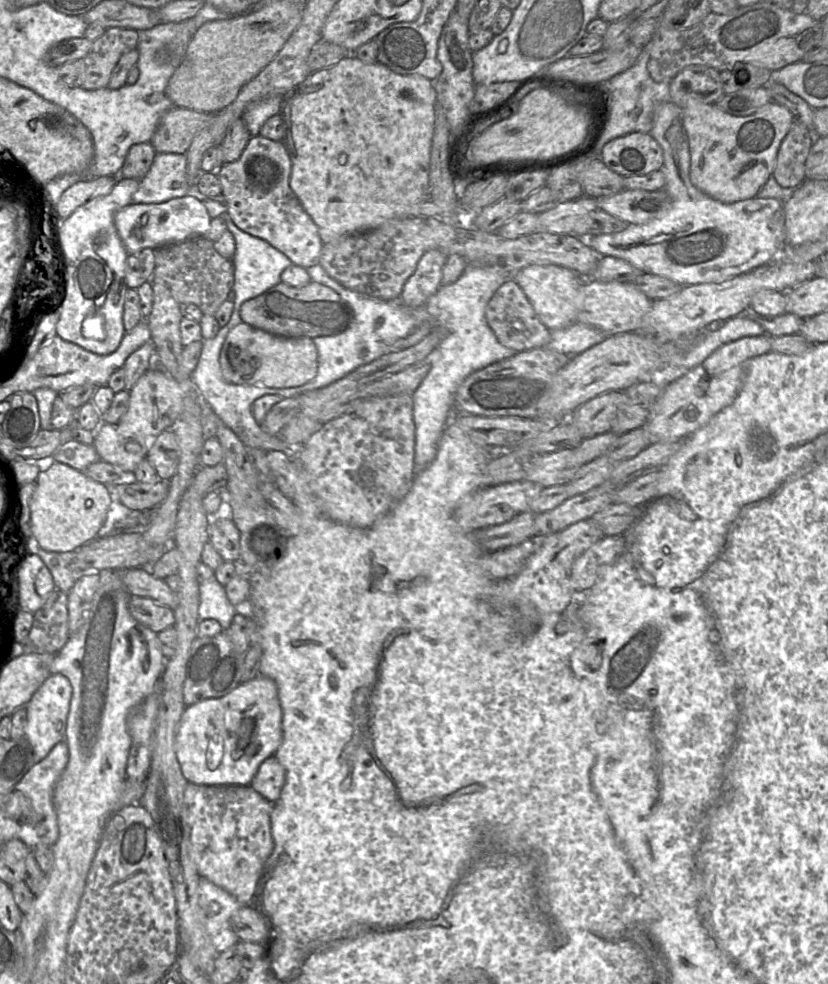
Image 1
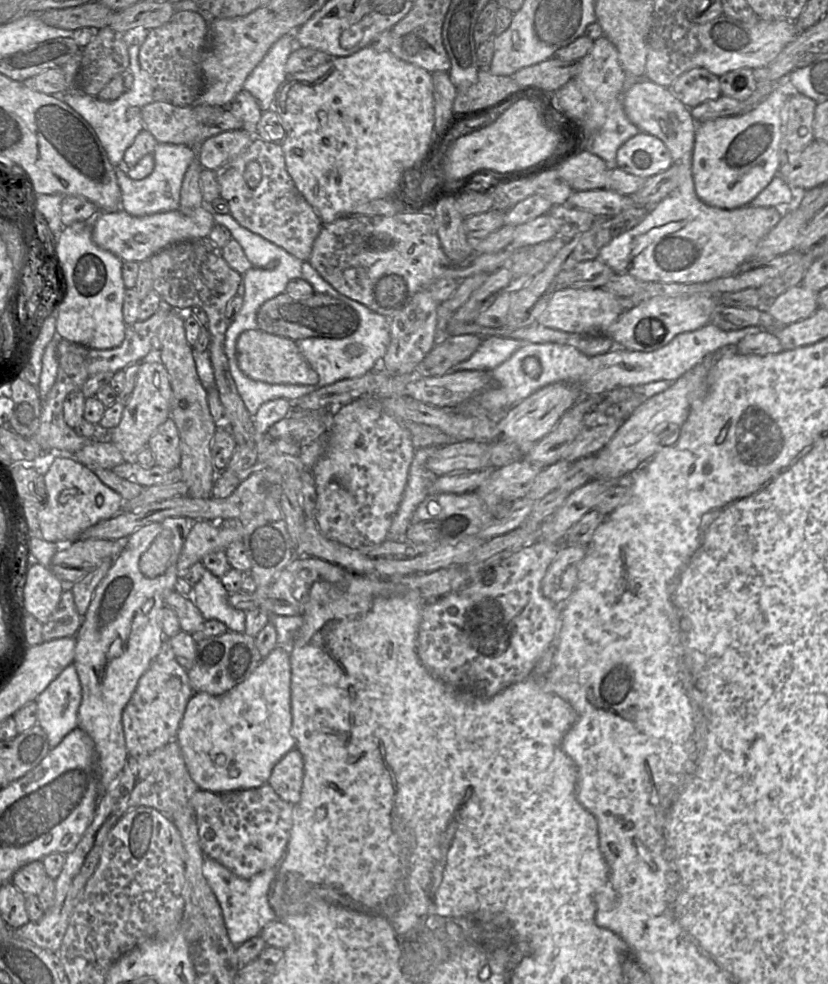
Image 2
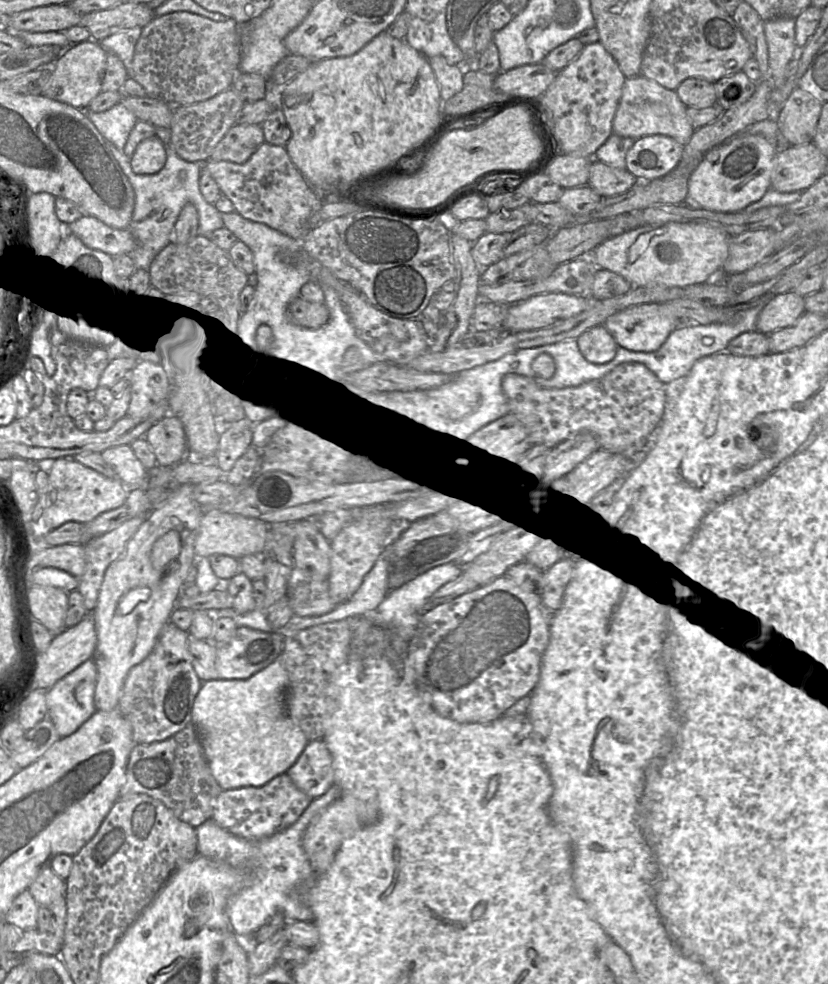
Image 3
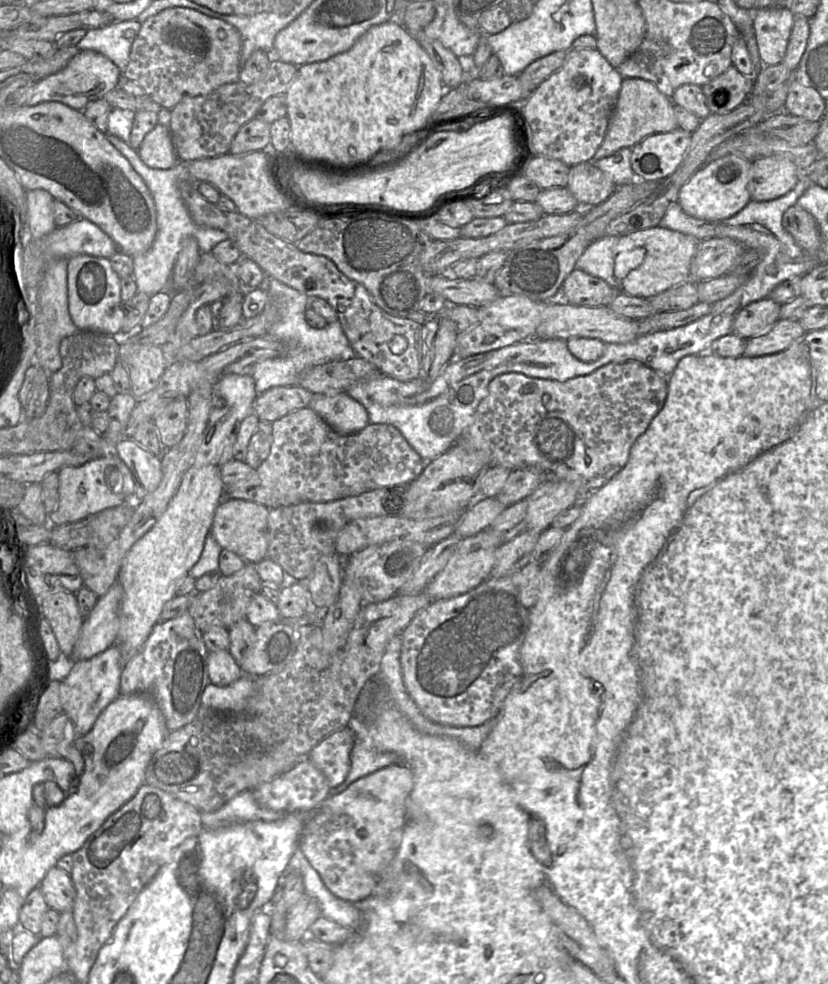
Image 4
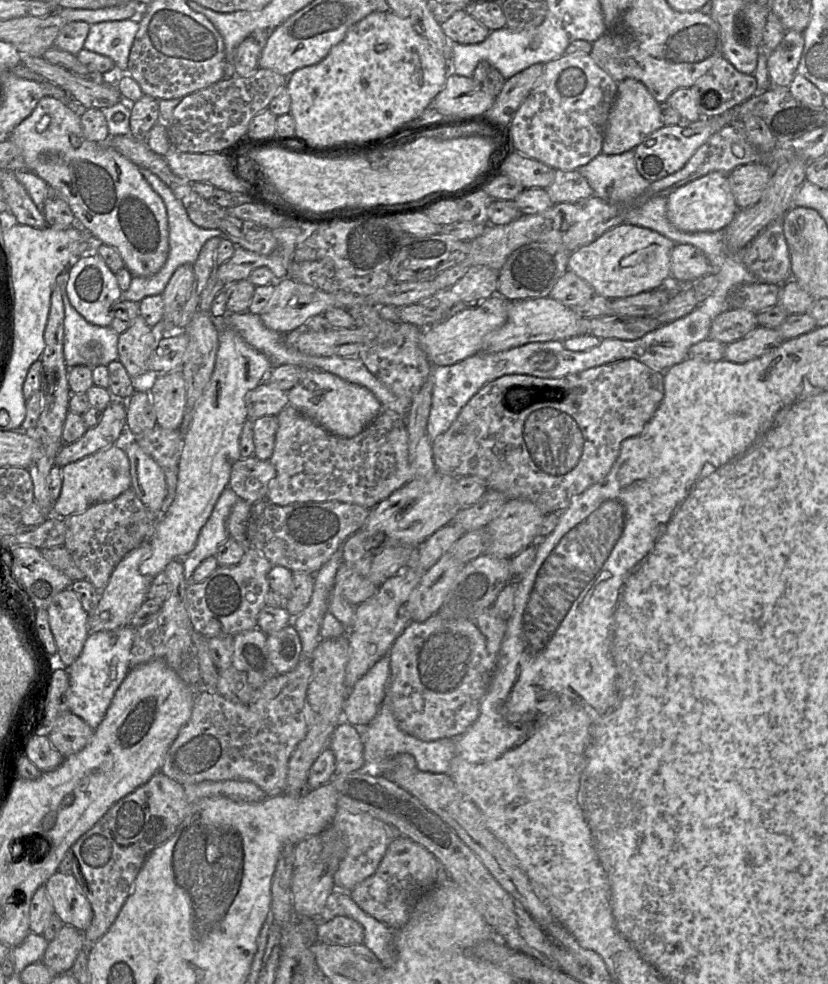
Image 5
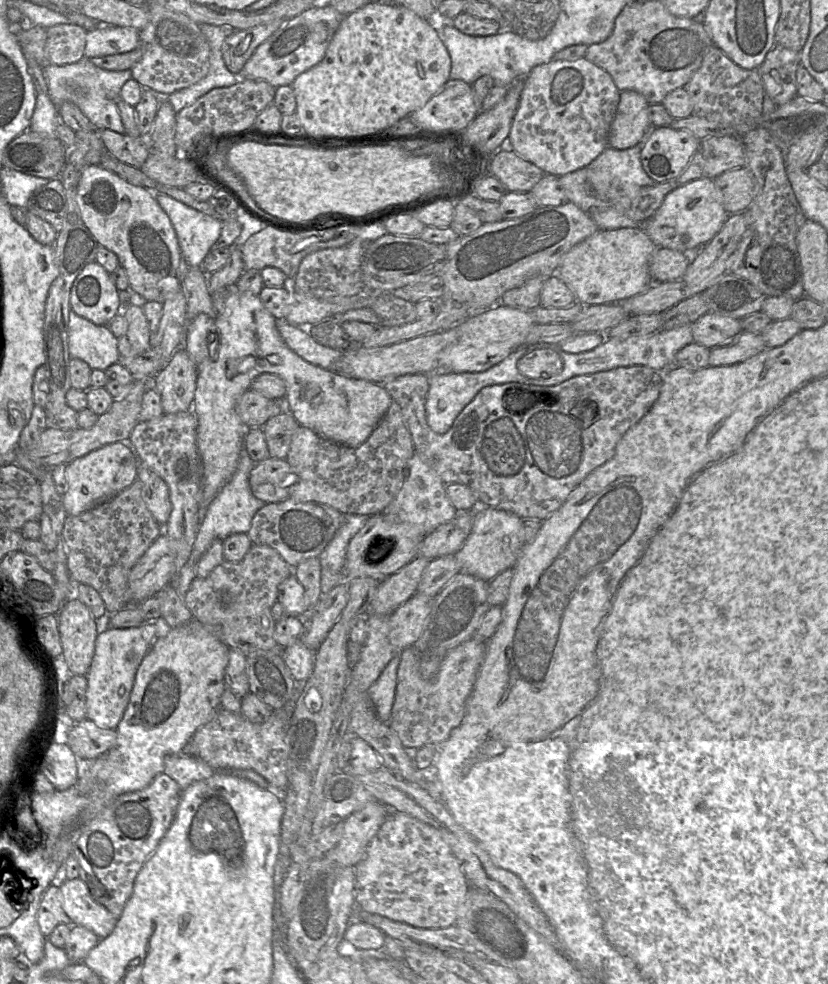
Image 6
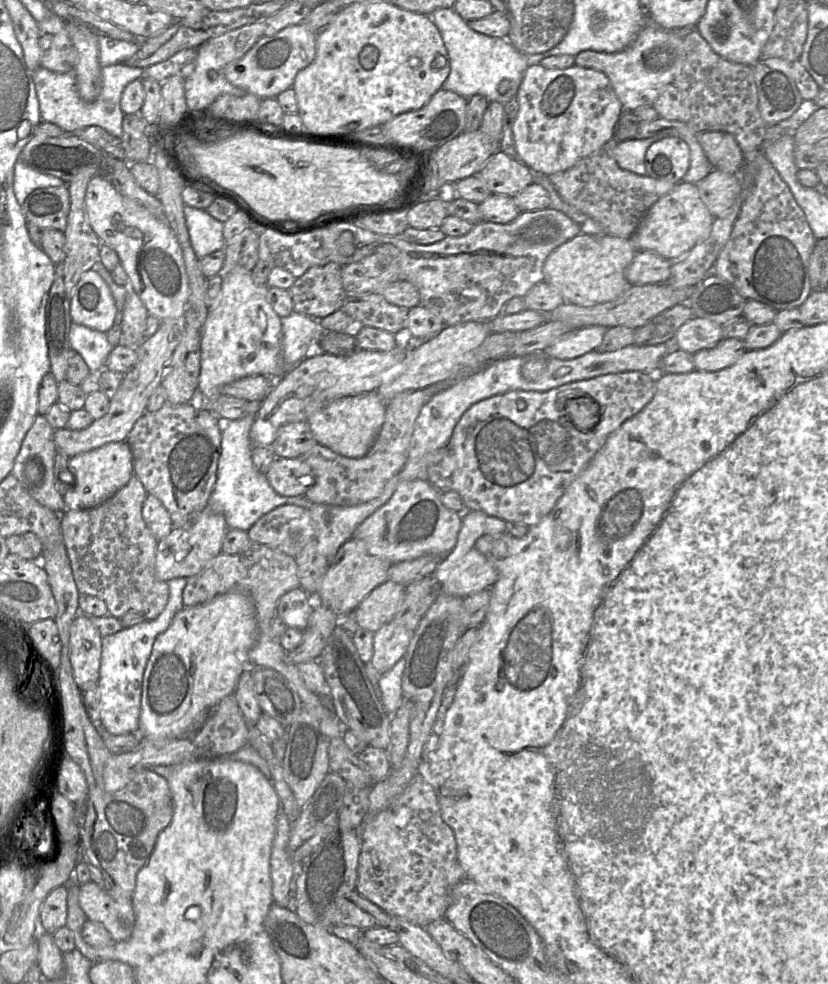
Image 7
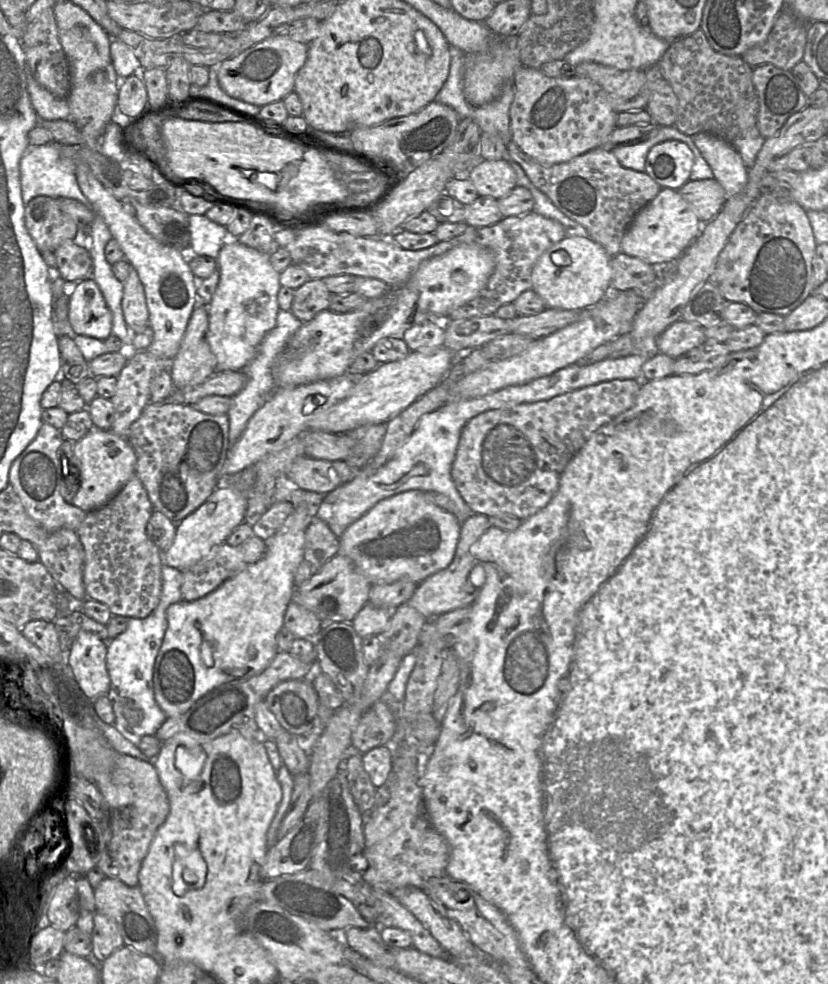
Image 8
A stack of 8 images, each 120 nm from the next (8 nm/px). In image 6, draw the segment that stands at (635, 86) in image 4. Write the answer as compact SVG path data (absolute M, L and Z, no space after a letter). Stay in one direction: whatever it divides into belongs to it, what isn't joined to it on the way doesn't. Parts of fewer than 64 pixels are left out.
M622 91L612 121L608 146L618 150L639 144L653 128L649 118L649 103L635 91Z

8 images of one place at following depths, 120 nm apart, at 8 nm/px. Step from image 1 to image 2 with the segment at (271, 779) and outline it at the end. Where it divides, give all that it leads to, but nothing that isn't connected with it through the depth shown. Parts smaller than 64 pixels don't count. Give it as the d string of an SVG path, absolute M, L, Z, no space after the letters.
M297 748L288 751L273 767L267 783L285 801L296 804L303 784L304 761Z

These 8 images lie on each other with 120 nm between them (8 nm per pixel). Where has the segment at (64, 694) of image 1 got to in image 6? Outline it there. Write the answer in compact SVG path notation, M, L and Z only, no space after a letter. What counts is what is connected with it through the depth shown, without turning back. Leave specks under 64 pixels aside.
M160 619L148 621L139 627L108 627L98 634L94 657L86 674L86 716L99 728L116 730L129 703L137 670L153 642L162 635L163 628L170 627Z

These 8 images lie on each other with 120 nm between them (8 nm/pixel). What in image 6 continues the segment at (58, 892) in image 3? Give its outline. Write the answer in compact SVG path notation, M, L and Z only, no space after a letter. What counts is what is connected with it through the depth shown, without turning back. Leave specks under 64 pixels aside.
M76 878L55 883L60 883L62 907L71 924L93 931L100 939L113 932L118 919L92 897L83 880Z

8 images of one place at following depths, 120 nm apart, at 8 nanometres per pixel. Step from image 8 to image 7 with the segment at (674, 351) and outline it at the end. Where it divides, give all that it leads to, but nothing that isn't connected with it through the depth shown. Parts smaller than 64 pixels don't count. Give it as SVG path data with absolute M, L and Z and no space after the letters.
M693 317L677 330L673 347L695 354L714 346L724 338L722 326L706 318Z

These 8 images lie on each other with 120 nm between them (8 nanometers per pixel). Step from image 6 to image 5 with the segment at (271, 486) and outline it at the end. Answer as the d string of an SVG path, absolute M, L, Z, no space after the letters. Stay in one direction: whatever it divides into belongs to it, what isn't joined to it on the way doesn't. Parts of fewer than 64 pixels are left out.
M254 456L240 459L232 467L228 487L241 500L253 505L266 499L269 482L275 475L275 468L268 460Z

